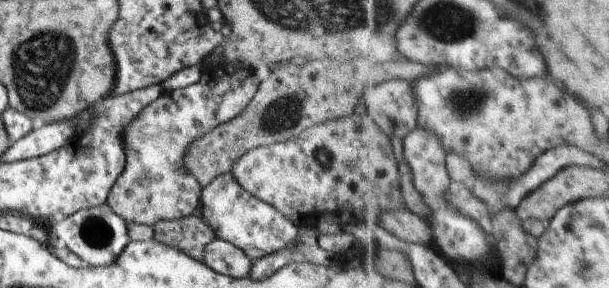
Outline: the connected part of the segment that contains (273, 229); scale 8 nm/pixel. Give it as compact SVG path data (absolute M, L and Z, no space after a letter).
M231 173L217 176L208 186L202 187L199 202L198 212L214 230L215 236L239 247L252 264L268 254L300 244L298 226L268 202L246 192Z

